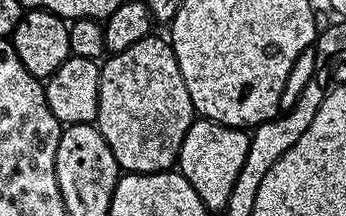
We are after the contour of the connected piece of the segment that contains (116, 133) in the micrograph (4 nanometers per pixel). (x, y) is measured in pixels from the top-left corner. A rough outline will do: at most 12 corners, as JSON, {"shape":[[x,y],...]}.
{"shape":[[156,34],[111,53],[94,123],[125,173],[169,171],[193,119]]}

